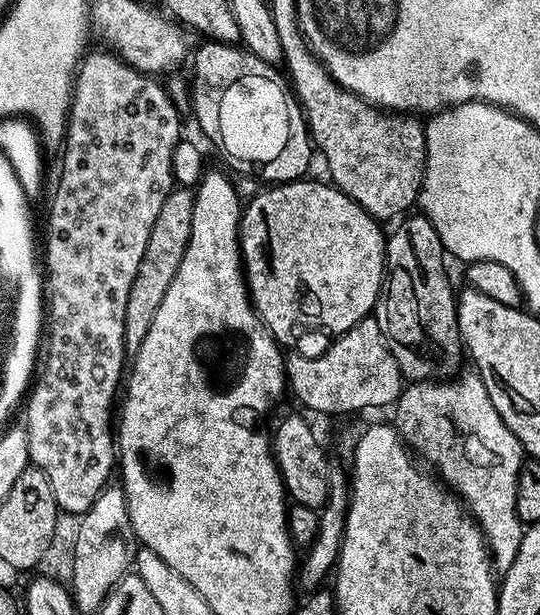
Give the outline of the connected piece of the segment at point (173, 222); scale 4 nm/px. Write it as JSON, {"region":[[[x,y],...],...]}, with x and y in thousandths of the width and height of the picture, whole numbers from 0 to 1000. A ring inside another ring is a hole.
{"region":[[[326,304],[306,322],[291,348],[291,361],[283,361],[283,374],[276,374],[269,415],[261,418],[261,433],[254,433],[254,452],[246,452],[239,491],[231,491],[231,563],[237,574],[256,571],[269,543],[276,543],[276,530],[283,530],[283,517],[291,512],[291,498],[298,498],[306,472],[313,472],[313,459],[320,459],[328,433],[335,433],[335,420],[350,400],[356,330],[356,314],[344,304]]]}

